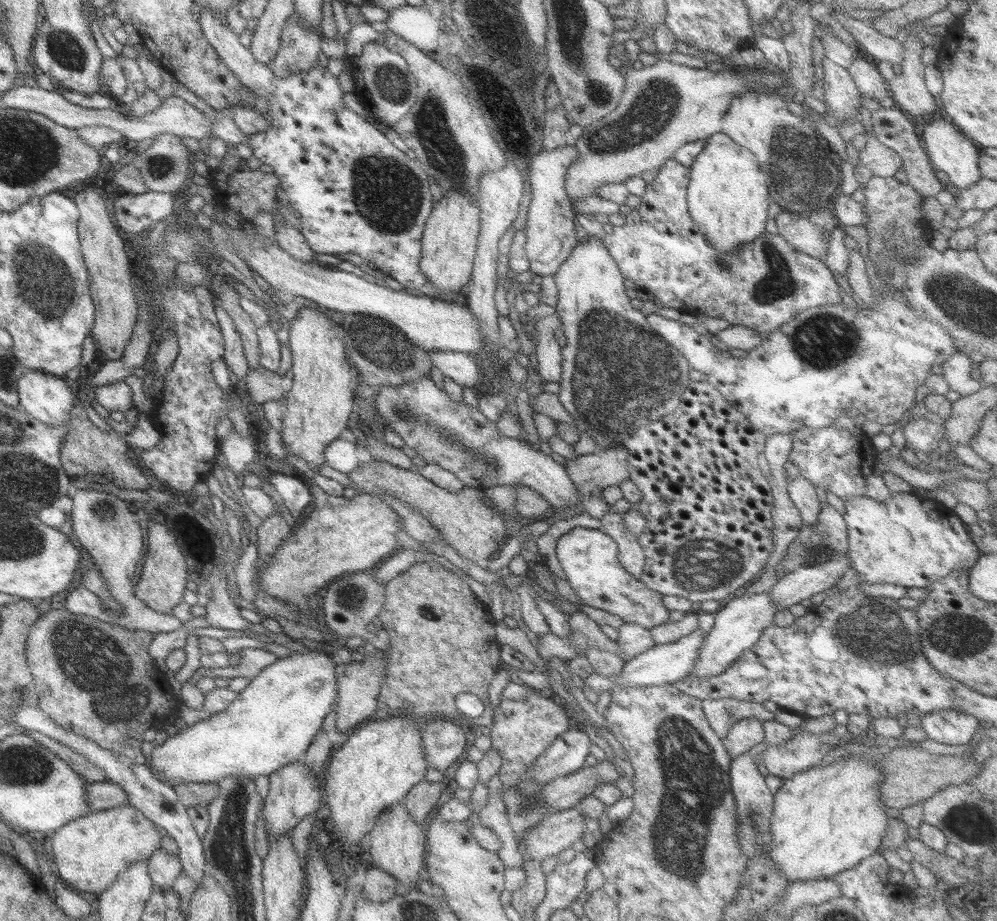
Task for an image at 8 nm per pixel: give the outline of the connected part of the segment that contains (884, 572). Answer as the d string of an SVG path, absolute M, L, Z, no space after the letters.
M913 491L909 493L890 493L890 495L883 502L871 500L865 495L849 497L843 501L843 510L845 510L845 513L842 515L845 521L848 538L848 551L846 552L846 557L850 562L852 562L856 574L860 575L859 584L867 582L867 584L893 584L895 586L903 586L905 588L925 588L930 582L947 576L947 574L950 574L951 571L971 569L971 566L975 564L978 555L981 554L981 552L977 550L978 548L973 544L973 541L971 541L969 533L967 533L963 523L960 520L954 520L953 512L950 509L945 508L943 505L941 505L941 503L938 503L933 499L918 496Z

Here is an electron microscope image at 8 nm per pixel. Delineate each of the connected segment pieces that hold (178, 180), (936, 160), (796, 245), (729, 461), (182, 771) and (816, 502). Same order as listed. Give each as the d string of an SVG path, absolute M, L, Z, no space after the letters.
M160 134L153 138L153 142L142 153L130 153L126 161L139 170L143 184L148 191L178 194L185 178L191 175L191 151L181 143L179 136Z
M937 110L932 118L919 124L918 132L932 167L935 171L941 170L956 191L969 188L980 179L981 173L977 166L979 148L965 138L940 110Z
M782 211L773 218L777 235L779 235L793 250L810 255L821 260L826 253L826 238L819 226L815 226L808 217Z
M689 381L688 385L679 395L678 406L666 416L641 426L638 430L629 433L621 440L627 451L628 479L635 484L642 497L637 502L637 510L645 517L646 525L641 534L636 536L638 545L643 549L643 567L638 579L648 588L663 596L678 596L685 598L690 603L716 600L720 603L744 589L762 571L772 547L772 522L770 510L772 507L771 489L768 479L761 473L757 466L757 454L762 452L766 435L747 424L747 420L726 398L707 381Z
M307 649L307 652L291 652L291 656L275 659L250 678L247 686L238 692L237 698L215 715L197 721L185 729L179 729L173 737L167 737L159 746L151 748L149 770L157 774L170 787L177 784L215 783L227 776L247 776L254 779L269 776L275 770L300 762L305 757L315 733L320 730L325 714L332 710L337 694L337 681L334 673L336 659L324 653Z
M795 477L788 480L786 491L789 498L794 502L793 506L801 515L802 524L815 523L822 497L817 488L813 487L804 478Z

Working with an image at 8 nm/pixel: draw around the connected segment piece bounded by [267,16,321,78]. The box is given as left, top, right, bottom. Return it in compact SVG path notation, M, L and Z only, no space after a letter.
M293 16L287 19L280 32L280 43L268 67L277 78L307 72L316 66L320 49L320 36L307 32L295 23Z

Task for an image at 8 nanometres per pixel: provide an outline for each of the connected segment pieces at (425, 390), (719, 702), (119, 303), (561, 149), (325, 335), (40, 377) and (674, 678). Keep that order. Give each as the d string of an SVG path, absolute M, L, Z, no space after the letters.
M429 376L399 386L378 387L374 398L375 414L385 427L393 430L405 446L413 448L426 464L452 472L464 487L486 489L497 485L521 485L540 494L553 508L561 510L581 506L575 485L564 466L529 447L526 441L499 434L497 426L463 402L454 402L437 389Z
M719 698L700 701L700 708L710 729L721 739L737 722L746 718L760 721L774 720L774 713L769 712L762 704L743 702L735 699Z
M83 190L73 196L77 212L78 243L83 259L83 268L87 272L87 290L93 302L93 325L90 337L94 346L101 353L104 361L121 359L124 347L137 320L137 302L131 285L131 260L125 255L127 239L117 235L117 227L111 223L102 194L95 190Z
M569 141L551 150L542 149L534 154L531 162L527 164L531 200L525 218L524 253L528 260L528 270L539 277L555 275L559 266L578 242L574 223L575 214L564 182L568 166L571 166L579 155L575 145Z
M302 307L288 329L291 351L291 389L284 394L285 414L281 420L284 452L300 458L312 471L324 464L325 447L349 428L355 389L352 366L346 359L339 326L325 312Z
M27 369L16 380L18 408L43 426L67 427L75 398L61 377Z
M698 612L696 629L691 634L687 634L687 636L683 636L675 642L659 645L654 644L651 648L644 650L640 655L625 661L616 677L608 679L607 677L603 678L598 674L591 673L585 678L582 678L583 686L586 686L589 690L599 695L602 692L610 693L612 691L610 688L614 688L614 686L643 687L677 682L689 674L700 642L713 624L714 615L715 613Z

